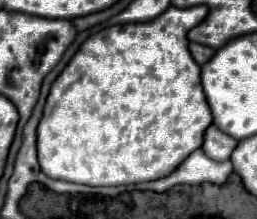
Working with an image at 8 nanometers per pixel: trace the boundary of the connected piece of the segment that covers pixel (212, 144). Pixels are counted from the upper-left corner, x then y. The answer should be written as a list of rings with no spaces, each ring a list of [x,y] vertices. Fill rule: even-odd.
[[[211,125],[205,131],[201,149],[207,153],[207,157],[211,157],[215,161],[227,161],[231,151],[235,149],[235,145],[237,145],[237,139],[233,139],[231,135],[219,131],[215,125]]]

